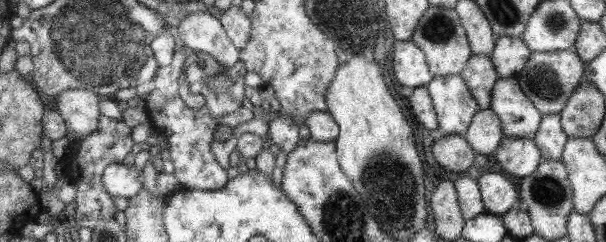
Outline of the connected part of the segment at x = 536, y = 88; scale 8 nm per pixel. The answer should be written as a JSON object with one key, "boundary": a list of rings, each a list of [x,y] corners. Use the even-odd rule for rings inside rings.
{"boundary":[[[575,50],[532,53],[528,64],[521,71],[518,80],[519,87],[526,97],[533,102],[535,109],[542,116],[561,113],[568,105],[569,97],[576,92],[584,80],[586,64],[576,54]]]}

